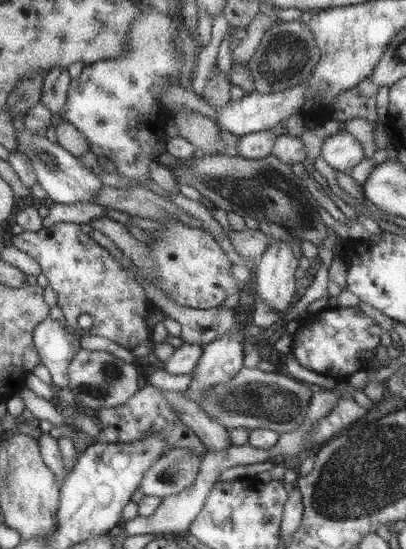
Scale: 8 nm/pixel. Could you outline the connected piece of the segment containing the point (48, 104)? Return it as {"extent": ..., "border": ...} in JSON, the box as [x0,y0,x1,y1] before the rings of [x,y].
{"extent":[40,66,72,114],"border":[[[66,66],[51,68],[45,76],[40,102],[52,114],[60,113],[67,101],[72,79]]]}

